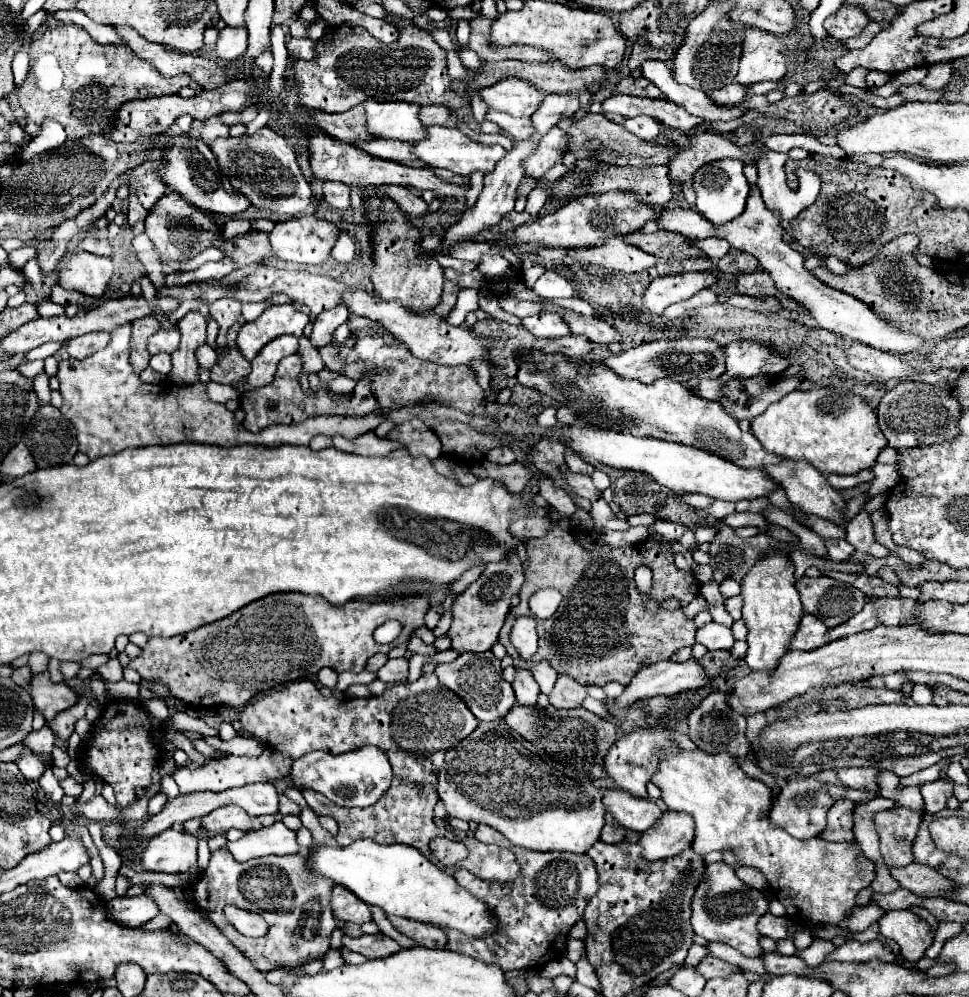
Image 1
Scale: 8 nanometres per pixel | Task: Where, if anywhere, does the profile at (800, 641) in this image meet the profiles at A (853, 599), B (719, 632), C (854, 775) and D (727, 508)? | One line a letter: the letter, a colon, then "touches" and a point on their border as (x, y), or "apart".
A: touches (818, 618)
B: apart
C: apart
D: apart

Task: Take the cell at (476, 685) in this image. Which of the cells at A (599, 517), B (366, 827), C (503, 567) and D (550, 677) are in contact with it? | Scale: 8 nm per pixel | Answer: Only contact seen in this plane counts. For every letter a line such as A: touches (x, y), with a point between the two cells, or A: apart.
A: apart
B: touches (458, 696)
C: touches (475, 651)
D: apart

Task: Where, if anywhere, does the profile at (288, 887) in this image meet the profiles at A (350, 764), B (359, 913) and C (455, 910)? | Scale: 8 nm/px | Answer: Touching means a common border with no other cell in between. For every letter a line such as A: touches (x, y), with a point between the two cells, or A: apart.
A: apart
B: touches (331, 906)
C: touches (319, 872)

